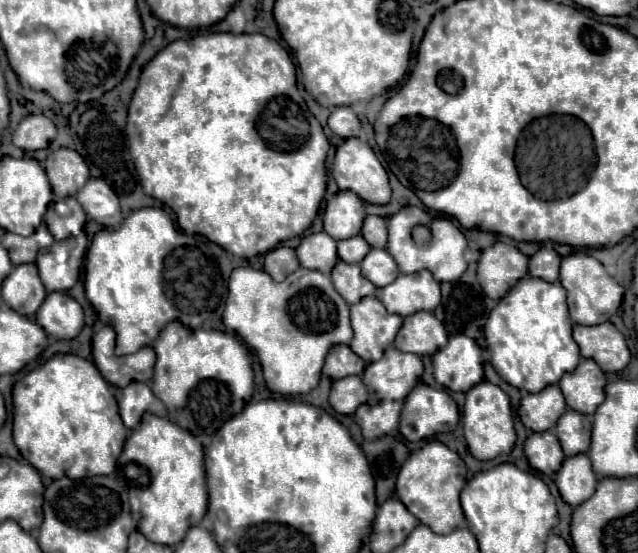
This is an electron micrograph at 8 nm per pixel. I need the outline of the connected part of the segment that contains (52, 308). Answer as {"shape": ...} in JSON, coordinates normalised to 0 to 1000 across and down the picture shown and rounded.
{"shape":[[[80,528],[58,561],[55,582],[61,582],[77,608],[111,615],[130,593],[130,557],[102,528]]]}

